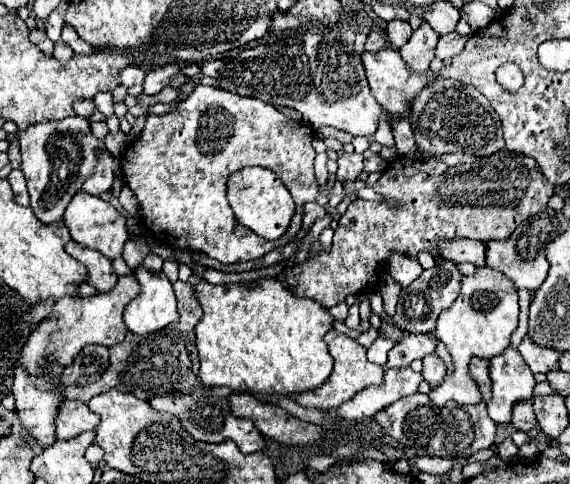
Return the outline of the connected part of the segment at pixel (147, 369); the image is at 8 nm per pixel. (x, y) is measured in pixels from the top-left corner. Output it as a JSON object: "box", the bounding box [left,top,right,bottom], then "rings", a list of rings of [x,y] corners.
{"box":[64,281,202,403],"rings":[[[176,281],[174,293],[178,299],[178,313],[180,313],[178,323],[172,323],[170,327],[164,327],[162,331],[154,331],[150,335],[134,335],[128,331],[122,343],[110,347],[110,367],[100,377],[100,381],[86,387],[66,387],[64,397],[88,403],[94,395],[110,389],[134,393],[138,399],[152,399],[156,395],[166,397],[168,393],[172,395],[190,391],[198,379],[198,367],[200,367],[194,327],[202,317],[202,309],[194,297],[190,283]]]}

